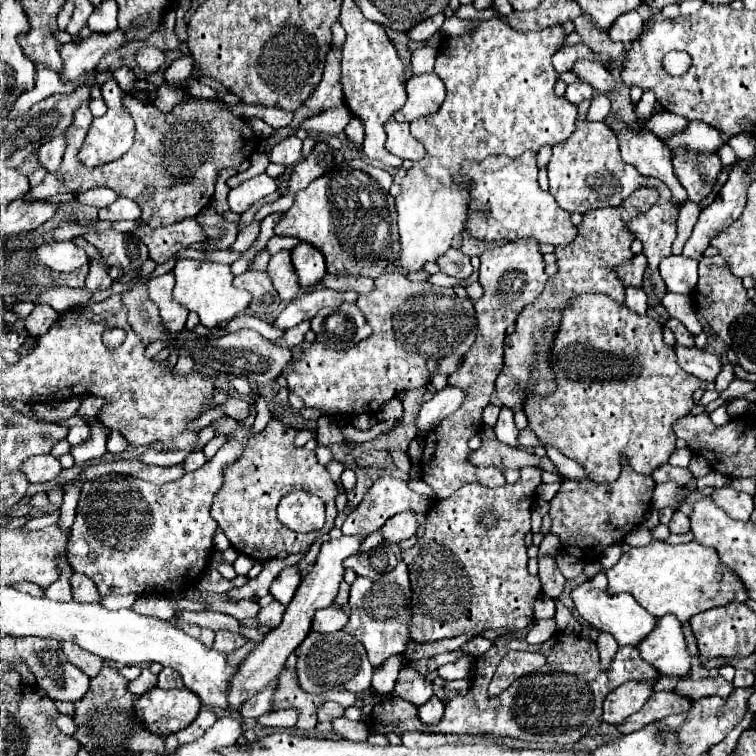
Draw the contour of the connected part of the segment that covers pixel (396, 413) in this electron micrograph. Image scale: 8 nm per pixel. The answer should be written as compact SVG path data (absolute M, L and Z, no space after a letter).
M394 397L392 401L384 403L382 409L378 411L378 419L380 421L386 421L386 419L402 419L402 403L398 401L398 397Z

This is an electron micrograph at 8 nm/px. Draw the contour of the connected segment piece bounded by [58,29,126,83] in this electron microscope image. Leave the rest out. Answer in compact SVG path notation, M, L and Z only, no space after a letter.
M116 29L110 35L94 33L88 39L78 39L78 41L62 45L60 47L60 57L62 57L64 67L58 73L58 77L66 83L66 81L78 79L86 71L94 71L98 61L106 53L120 49L124 43L126 43L124 35L120 35L120 31Z

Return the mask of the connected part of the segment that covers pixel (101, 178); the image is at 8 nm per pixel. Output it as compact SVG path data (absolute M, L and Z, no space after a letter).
M126 93L122 103L136 123L134 145L118 161L90 169L78 161L78 151L92 121L88 103L90 101L84 101L74 113L72 137L68 137L68 149L60 169L64 179L48 173L40 185L30 189L30 201L48 199L68 191L80 193L92 187L108 187L142 207L140 221L154 229L168 227L184 217L196 217L204 207L208 207L214 197L218 171L230 167L238 169L240 163L250 159L258 149L258 137L254 135L250 119L234 115L224 101L188 97L172 111L164 113L152 101L140 101Z

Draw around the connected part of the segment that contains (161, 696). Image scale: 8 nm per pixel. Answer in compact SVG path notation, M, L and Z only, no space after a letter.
M186 687L174 689L152 689L144 693L136 703L138 719L160 737L186 729L200 713L200 697Z

